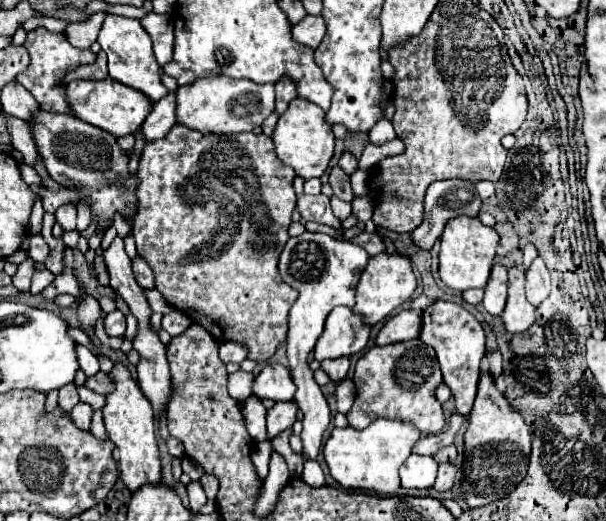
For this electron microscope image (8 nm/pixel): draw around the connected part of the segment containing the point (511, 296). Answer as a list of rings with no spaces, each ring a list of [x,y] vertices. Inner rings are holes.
[[[520,268],[508,270],[508,302],[502,312],[504,328],[510,334],[526,332],[536,320],[536,308],[524,296],[524,272]]]

